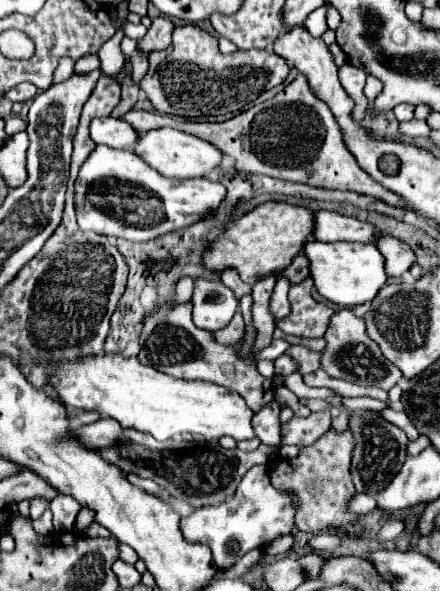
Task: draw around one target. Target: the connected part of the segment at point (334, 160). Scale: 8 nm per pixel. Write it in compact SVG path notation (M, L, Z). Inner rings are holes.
M301 74L275 98L257 104L251 110L241 112L239 116L221 124L197 124L197 122L187 122L173 116L161 116L137 108L129 110L125 116L121 116L121 120L129 122L137 132L169 126L169 128L189 132L201 140L213 142L215 148L219 148L223 154L235 160L235 168L241 172L265 174L265 176L273 176L289 182L303 182L321 188L351 190L359 194L369 194L395 208L413 210L401 196L383 188L379 182L369 178L369 174L365 174L357 166L353 154L349 154L349 150L343 144L341 130L331 110L325 106L325 102L321 102L311 94L305 76Z

